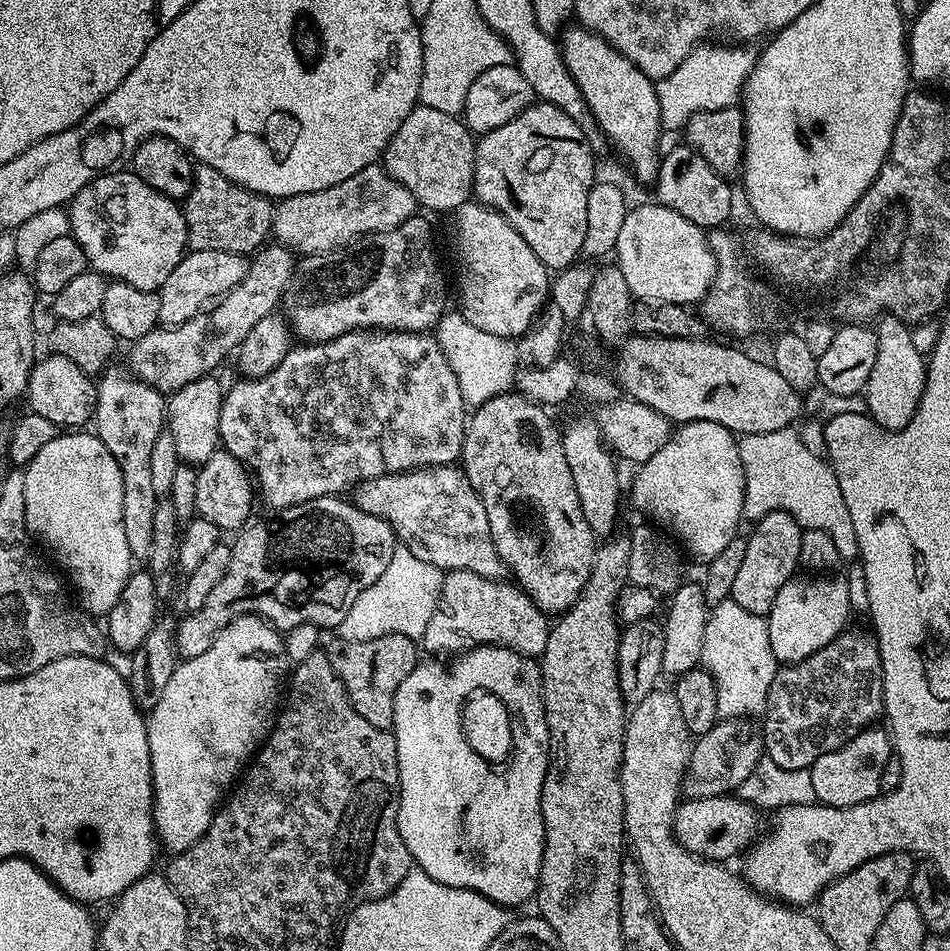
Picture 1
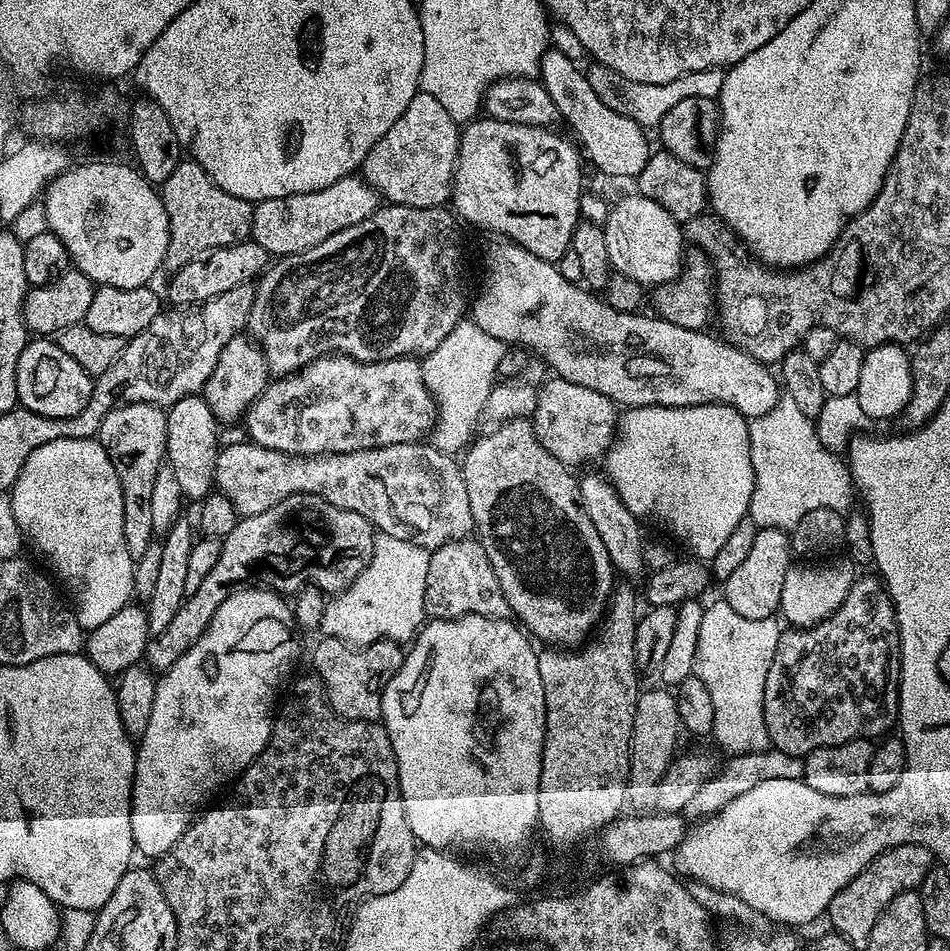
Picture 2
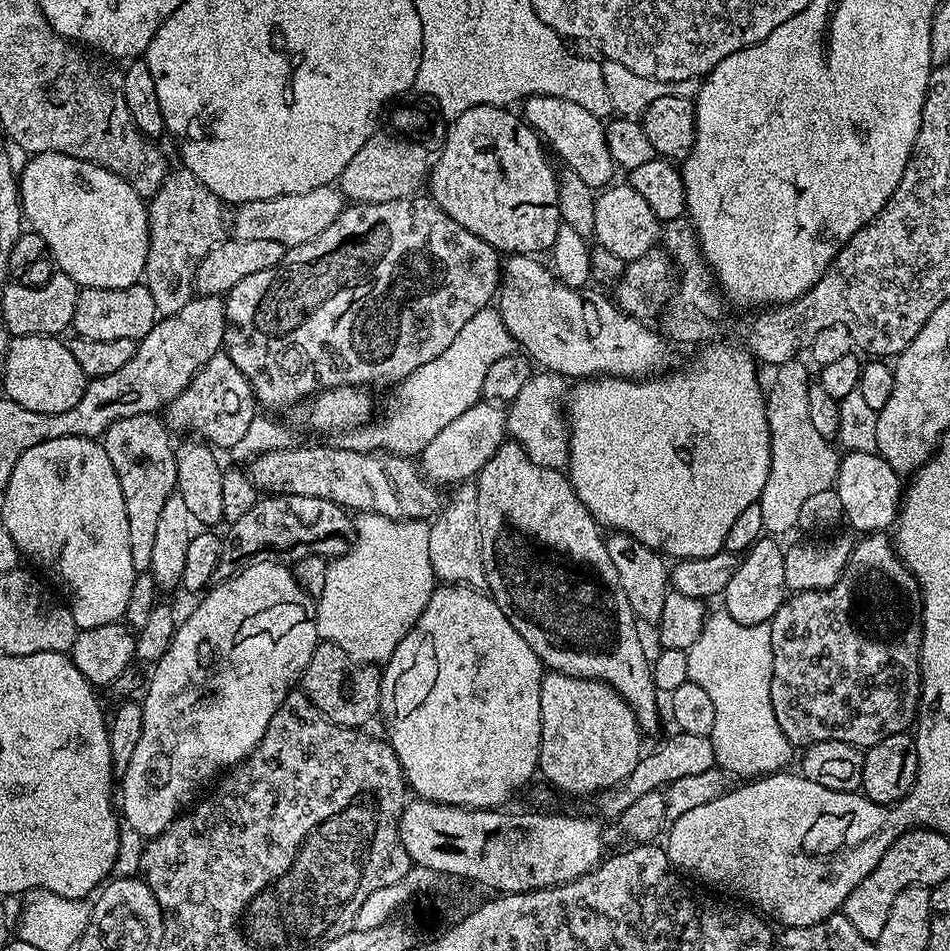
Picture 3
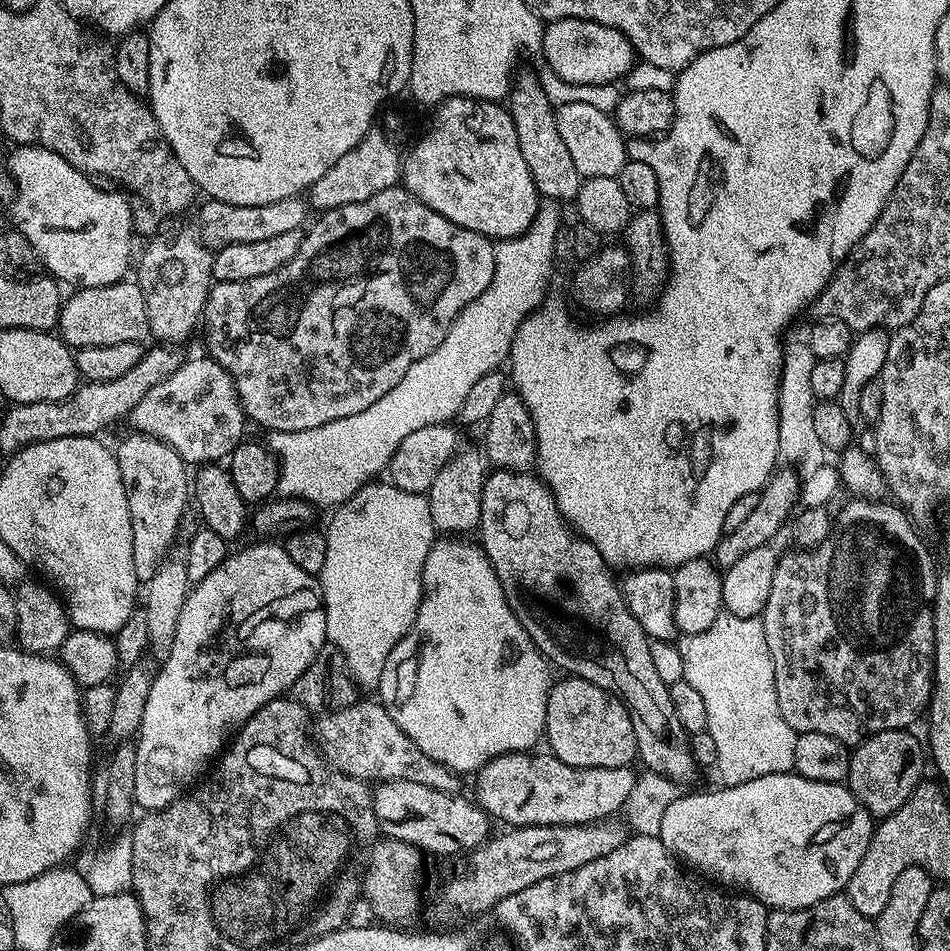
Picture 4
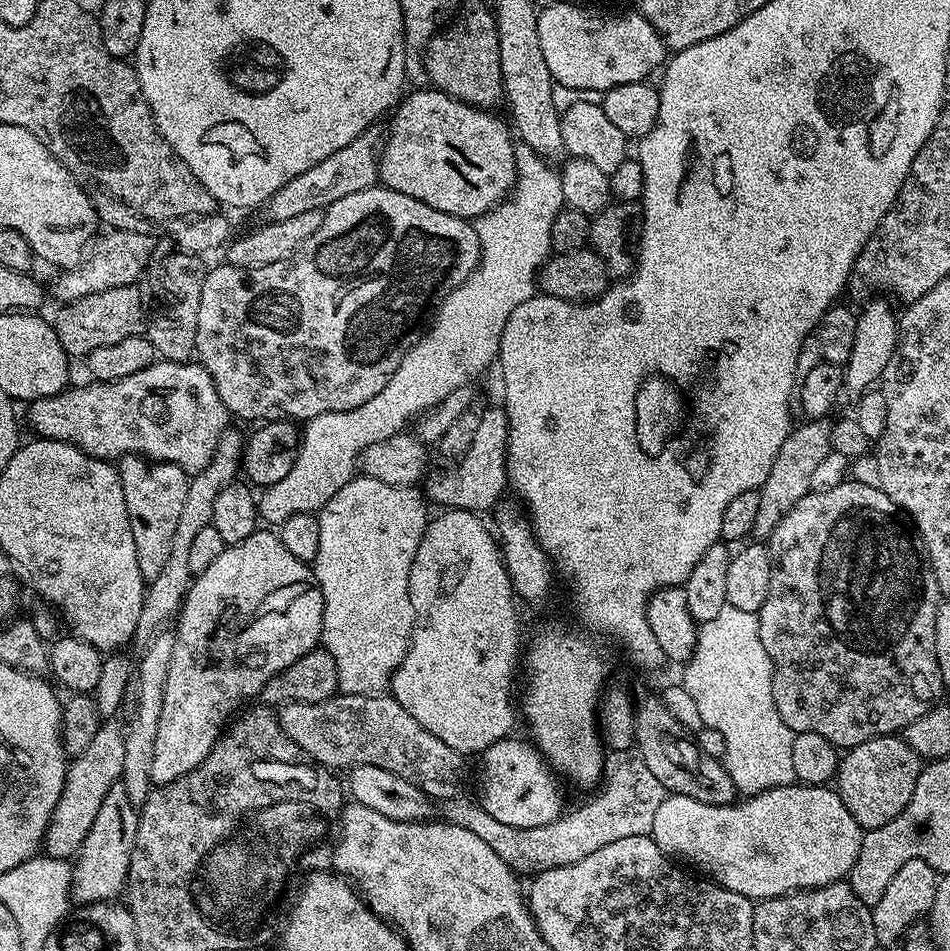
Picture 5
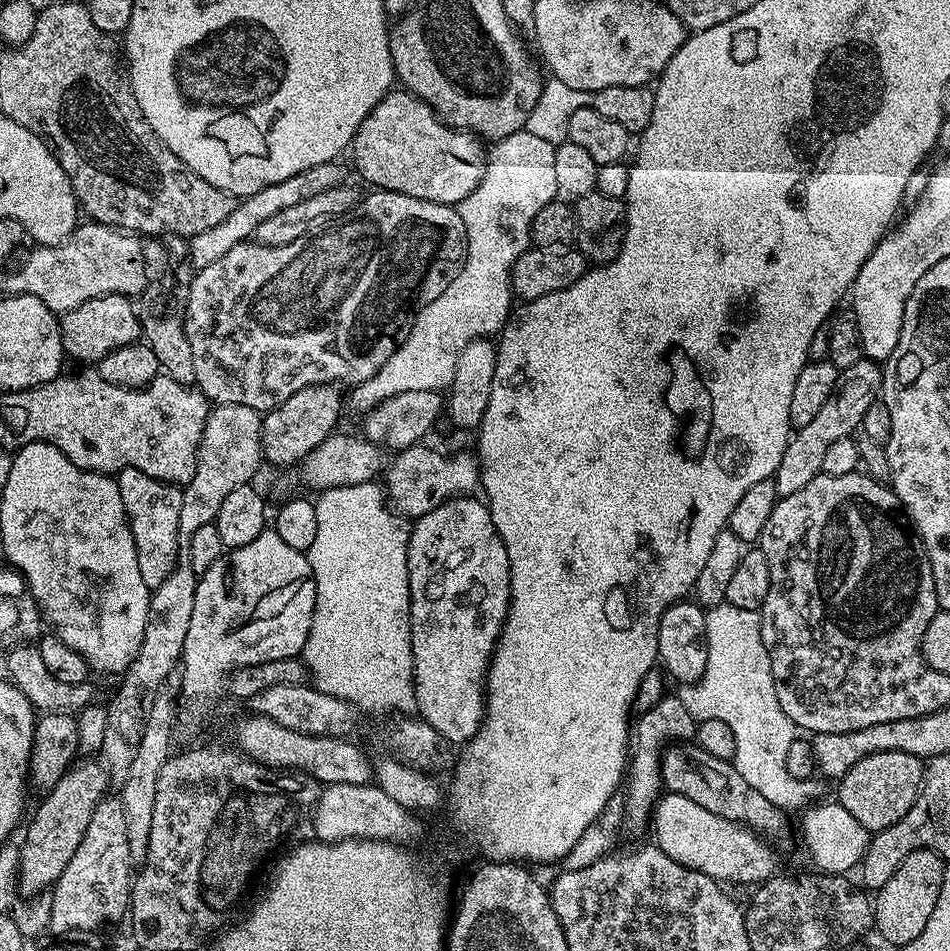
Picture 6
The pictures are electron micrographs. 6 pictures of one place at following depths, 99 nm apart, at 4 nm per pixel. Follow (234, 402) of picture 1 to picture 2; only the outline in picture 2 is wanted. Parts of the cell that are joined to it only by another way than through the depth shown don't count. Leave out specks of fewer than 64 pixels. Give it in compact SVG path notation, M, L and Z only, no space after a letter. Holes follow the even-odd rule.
M333 354L319 356L291 376L273 379L245 412L242 424L248 427L247 439L263 448L291 456L329 456L420 442L432 432L436 421L436 399L426 386L424 369L419 359L403 356L382 362L362 362Z

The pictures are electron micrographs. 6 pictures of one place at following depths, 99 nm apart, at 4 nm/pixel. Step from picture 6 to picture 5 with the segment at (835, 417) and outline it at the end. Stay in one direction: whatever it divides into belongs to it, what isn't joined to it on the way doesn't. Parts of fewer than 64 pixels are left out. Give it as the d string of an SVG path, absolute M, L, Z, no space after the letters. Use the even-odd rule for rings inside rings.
M827 419L808 420L804 425L793 427L786 442L782 442L782 450L778 450L778 458L774 458L774 466L770 466L770 474L766 474L766 482L759 488L758 518L754 518L752 536L766 538L786 518L786 514L797 502L812 491L810 481L814 470L821 464L822 458L832 449L832 424Z

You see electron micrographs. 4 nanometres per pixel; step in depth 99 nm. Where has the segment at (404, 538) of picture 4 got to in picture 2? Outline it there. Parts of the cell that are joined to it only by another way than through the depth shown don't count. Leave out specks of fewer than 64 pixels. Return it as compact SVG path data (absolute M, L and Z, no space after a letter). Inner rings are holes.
M377 535L366 570L362 570L356 581L343 592L327 601L319 631L324 636L333 636L353 646L379 640L411 641L426 620L424 595L429 555L429 549L414 542Z

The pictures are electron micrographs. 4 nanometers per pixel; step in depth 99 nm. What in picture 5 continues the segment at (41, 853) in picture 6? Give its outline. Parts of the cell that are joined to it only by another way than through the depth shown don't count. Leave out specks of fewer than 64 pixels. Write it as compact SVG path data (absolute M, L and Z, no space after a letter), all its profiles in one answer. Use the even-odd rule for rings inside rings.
M116 722L101 723L97 734L90 741L90 746L77 756L71 757L64 789L58 798L58 806L54 806L54 814L48 823L42 845L43 851L54 859L68 860L75 857L86 834L90 834L90 826L94 826L94 818L98 818L102 801L106 799L106 794L110 794L110 786L121 783L126 762L126 732L112 723Z

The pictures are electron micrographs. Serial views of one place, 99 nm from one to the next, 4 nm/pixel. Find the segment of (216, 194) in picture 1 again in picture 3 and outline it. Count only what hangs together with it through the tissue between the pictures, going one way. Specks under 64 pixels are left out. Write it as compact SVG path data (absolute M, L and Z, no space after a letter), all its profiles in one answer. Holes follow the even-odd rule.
M187 170L169 171L165 175L162 186L153 194L148 204L148 254L142 283L150 290L154 298L154 306L161 317L173 316L182 310L194 298L196 287L196 271L198 262L210 254L214 246L218 246L226 238L226 205L219 200L194 174Z

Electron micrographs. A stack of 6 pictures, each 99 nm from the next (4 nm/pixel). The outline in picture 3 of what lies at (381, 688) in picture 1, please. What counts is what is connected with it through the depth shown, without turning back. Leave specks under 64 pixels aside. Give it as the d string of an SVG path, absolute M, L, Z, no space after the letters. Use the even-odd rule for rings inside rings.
M320 642L314 654L310 654L310 662L298 684L327 720L342 728L360 730L365 727L363 724L367 720L377 719L380 711L381 675L377 665L358 664L348 657L346 650L338 650L338 646Z

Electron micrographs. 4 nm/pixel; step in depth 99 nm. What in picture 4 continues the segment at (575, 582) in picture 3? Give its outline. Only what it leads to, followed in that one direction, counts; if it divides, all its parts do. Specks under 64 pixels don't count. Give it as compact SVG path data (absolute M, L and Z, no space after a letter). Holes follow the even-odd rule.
M496 470L491 473L484 481L484 489L482 490L482 514L480 515L480 523L478 525L479 543L484 549L484 553L488 556L490 566L494 568L494 574L498 578L498 582L502 586L502 594L506 594L506 602L510 606L510 610L514 610L514 614L518 618L518 622L522 622L522 626L526 630L526 634L530 634L530 638L534 642L544 659L548 661L553 669L559 670L568 676L577 676L586 682L594 682L596 688L601 688L607 692L611 692L614 696L619 696L623 700L624 705L628 707L630 714L630 722L634 722L634 738L636 739L636 755L639 763L644 763L643 767L650 772L657 772L666 778L670 778L678 786L684 786L695 778L698 773L698 765L696 759L692 756L690 747L689 733L682 727L680 720L674 714L674 702L670 702L670 685L662 682L662 678L658 678L658 666L654 666L654 658L652 657L653 645L648 639L648 635L642 630L642 626L638 626L638 618L634 618L634 614L630 614L628 604L624 600L624 593L618 580L615 580L613 569L602 558L602 554L598 554L596 547L589 540L579 536L574 531L571 524L565 520L563 514L558 510L558 506L554 502L552 492L548 485L540 479L539 475L529 474L528 472L505 472Z

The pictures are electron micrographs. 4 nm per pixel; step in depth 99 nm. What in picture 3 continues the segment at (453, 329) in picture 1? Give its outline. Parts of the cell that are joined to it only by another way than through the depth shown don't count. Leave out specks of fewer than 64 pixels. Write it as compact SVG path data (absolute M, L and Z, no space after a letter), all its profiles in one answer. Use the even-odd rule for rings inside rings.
M489 306L462 330L458 330L458 338L438 354L426 366L418 366L414 374L400 381L396 397L389 402L386 416L380 420L369 421L355 430L345 433L340 444L346 449L359 452L386 451L396 455L416 456L422 451L445 426L450 426L458 414L466 414L470 406L481 399L482 384L486 370L503 356L514 352L514 341L502 322L499 311Z

